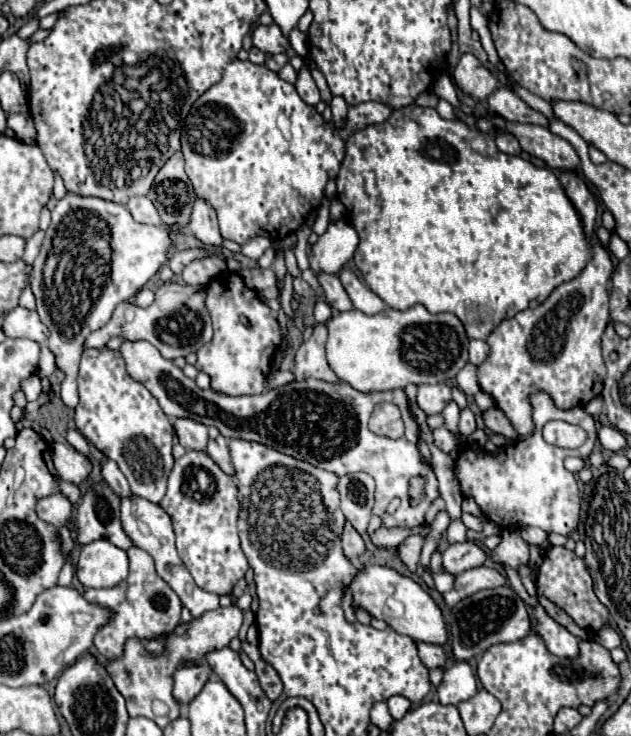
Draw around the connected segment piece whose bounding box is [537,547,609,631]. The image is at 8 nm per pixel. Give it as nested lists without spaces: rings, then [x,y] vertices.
[[[549,547],[545,551],[545,561],[539,571],[537,579],[537,593],[551,599],[557,607],[561,607],[579,627],[587,631],[597,631],[599,627],[607,625],[609,611],[607,607],[597,599],[593,591],[593,579],[587,571],[587,565],[581,557],[577,557],[573,551],[565,547]]]

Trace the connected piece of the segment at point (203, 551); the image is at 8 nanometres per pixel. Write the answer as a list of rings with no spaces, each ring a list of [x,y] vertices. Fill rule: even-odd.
[[[187,451],[181,459],[175,461],[167,483],[167,493],[159,505],[169,513],[173,521],[179,557],[193,575],[195,583],[209,593],[229,595],[235,581],[239,581],[249,569],[247,557],[243,555],[239,545],[239,533],[237,533],[239,491],[233,481],[233,475],[223,473],[219,465],[205,451]],[[193,465],[213,471],[217,493],[211,499],[207,499],[207,503],[199,501],[197,489],[191,491],[191,487],[195,487],[195,479],[191,475]]]

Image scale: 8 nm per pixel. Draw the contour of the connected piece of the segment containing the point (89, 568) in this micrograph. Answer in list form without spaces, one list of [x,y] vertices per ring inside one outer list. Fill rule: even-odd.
[[[107,539],[83,545],[77,561],[77,577],[83,587],[115,587],[127,577],[127,553]]]

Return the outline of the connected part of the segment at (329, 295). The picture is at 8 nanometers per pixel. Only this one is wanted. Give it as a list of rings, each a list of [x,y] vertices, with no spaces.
[[[319,271],[317,279],[325,291],[325,299],[327,299],[329,307],[333,307],[337,311],[351,311],[353,309],[353,305],[351,305],[351,301],[349,301],[349,297],[347,297],[337,275],[329,275],[329,273]]]

